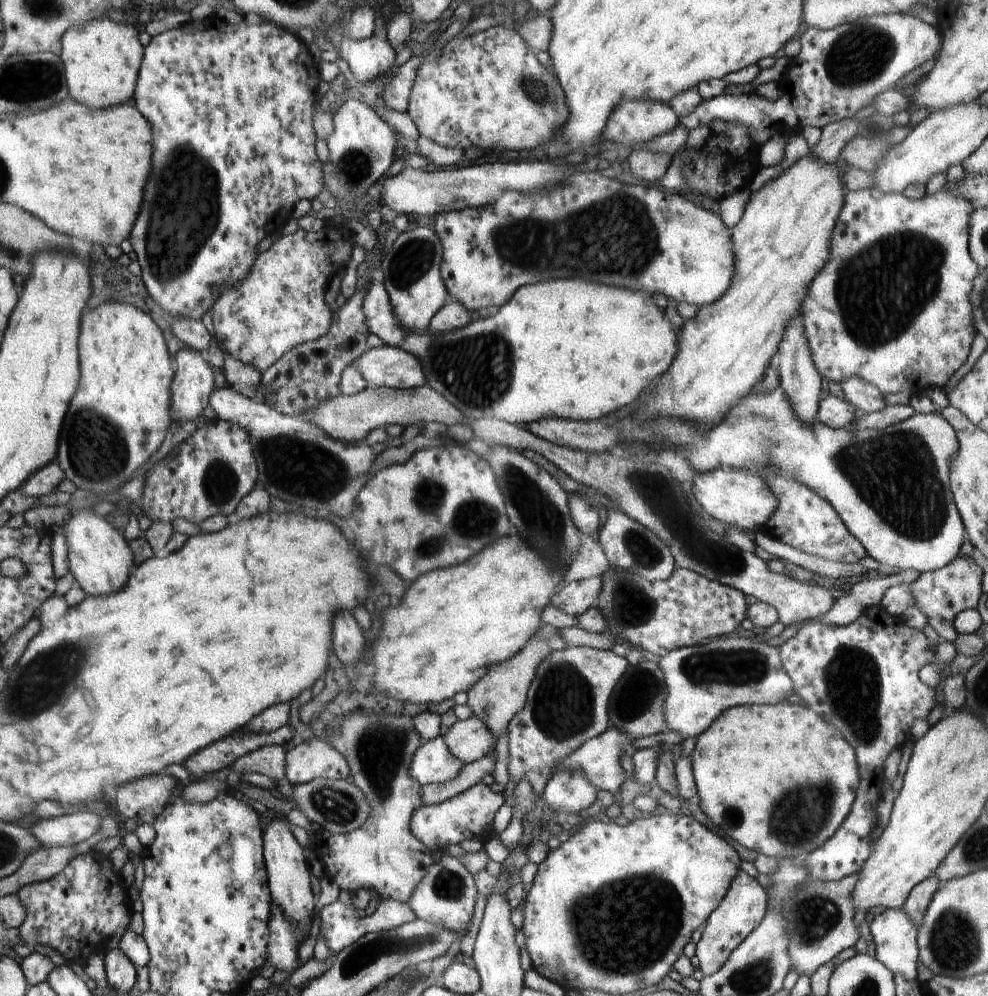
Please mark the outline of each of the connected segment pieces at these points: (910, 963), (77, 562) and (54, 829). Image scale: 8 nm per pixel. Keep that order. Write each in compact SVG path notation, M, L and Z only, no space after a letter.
M886 909L873 918L870 932L876 944L875 957L896 976L904 976L906 980L914 980L918 976L918 943L916 924L900 909Z
M92 509L72 511L72 515L63 525L66 535L66 550L68 551L69 571L78 582L80 588L88 596L108 596L120 592L127 586L130 576L130 566L134 562L131 546L126 544L124 536L114 530L110 522L92 512Z
M91 809L67 813L52 819L40 819L31 832L42 847L72 847L91 836L100 828L100 816Z

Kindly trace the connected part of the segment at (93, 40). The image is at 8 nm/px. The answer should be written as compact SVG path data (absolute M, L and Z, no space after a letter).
M100 16L90 23L71 27L63 35L60 60L65 66L69 96L93 109L112 108L128 102L134 96L136 78L145 54L138 42L138 32L132 26Z

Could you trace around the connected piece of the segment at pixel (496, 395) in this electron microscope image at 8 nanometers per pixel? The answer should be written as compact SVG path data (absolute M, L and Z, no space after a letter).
M377 277L368 282L362 312L368 332L379 336L384 344L412 352L420 360L427 384L468 420L496 418L524 429L548 416L598 420L634 402L668 370L676 354L676 334L650 298L652 295L642 292L608 288L584 280L546 280L518 288L504 306L464 328L444 334L434 334L428 329L406 332L392 314L388 292Z

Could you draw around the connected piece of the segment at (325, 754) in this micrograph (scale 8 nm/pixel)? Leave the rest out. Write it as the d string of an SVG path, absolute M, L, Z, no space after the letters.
M315 733L285 753L284 778L292 785L307 783L316 777L340 780L349 775L344 757Z

